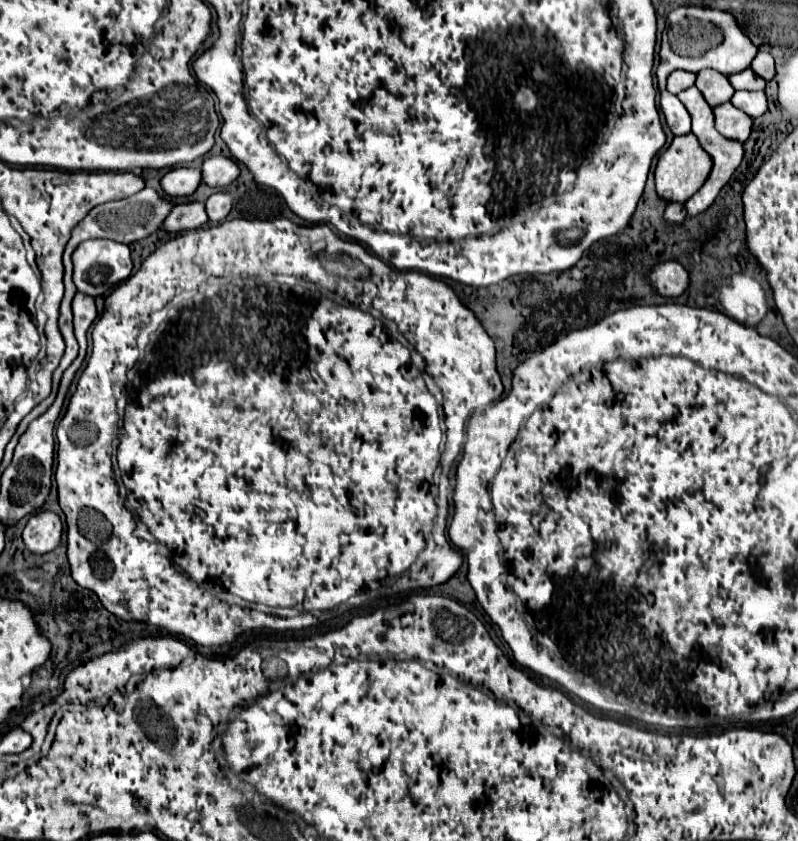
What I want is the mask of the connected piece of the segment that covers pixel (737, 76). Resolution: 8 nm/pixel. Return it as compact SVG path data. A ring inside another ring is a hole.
M750 67L740 71L740 73L734 73L728 77L732 87L734 89L744 89L744 91L760 91L760 89L766 89L766 81L760 79L760 75L756 75Z

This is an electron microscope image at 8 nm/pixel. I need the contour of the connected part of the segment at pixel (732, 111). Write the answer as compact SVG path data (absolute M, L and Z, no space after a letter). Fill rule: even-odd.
M724 103L714 107L714 117L716 117L716 129L736 141L746 141L752 131L752 117L744 115L744 111L736 109L732 103Z

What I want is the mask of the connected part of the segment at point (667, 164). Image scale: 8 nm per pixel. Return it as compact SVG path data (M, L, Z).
M688 133L684 137L674 137L670 147L660 155L656 171L654 171L656 191L666 201L684 203L706 183L710 171L712 171L712 159L704 151L704 147L700 147L700 141L696 141L696 135Z

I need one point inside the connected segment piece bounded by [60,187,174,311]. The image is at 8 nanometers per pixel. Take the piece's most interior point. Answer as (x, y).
(128, 220)

